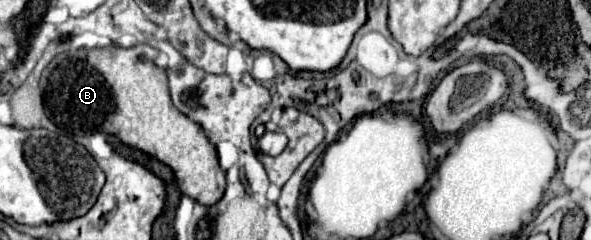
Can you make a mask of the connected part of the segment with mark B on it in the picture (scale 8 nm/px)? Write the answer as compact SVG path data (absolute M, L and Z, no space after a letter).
M140 44L134 48L104 48L58 54L42 72L40 90L46 116L60 130L84 136L86 132L114 134L126 146L142 150L170 166L178 190L198 204L214 206L226 190L226 176L202 128L180 114L168 92L168 76L152 60L158 50Z

